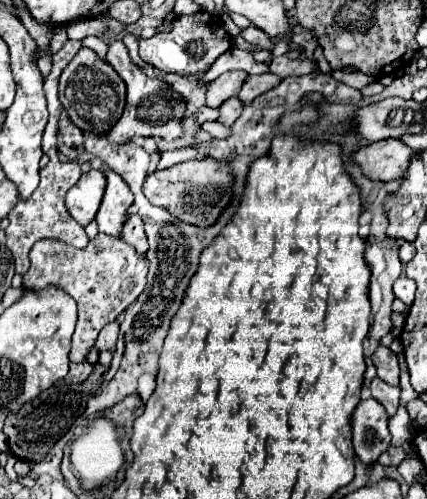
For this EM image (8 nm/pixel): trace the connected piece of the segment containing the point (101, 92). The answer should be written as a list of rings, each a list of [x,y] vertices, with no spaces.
[[[82,47],[78,51],[78,55],[68,63],[68,67],[64,69],[64,73],[60,77],[58,97],[76,127],[80,127],[82,131],[88,131],[88,133],[102,135],[116,125],[116,121],[120,119],[120,115],[124,111],[126,85],[106,61],[102,61],[92,49]]]

